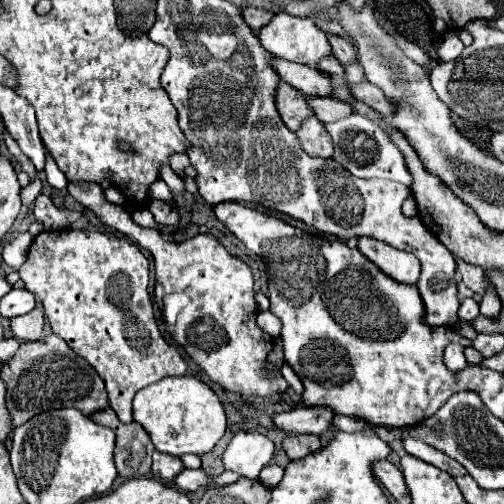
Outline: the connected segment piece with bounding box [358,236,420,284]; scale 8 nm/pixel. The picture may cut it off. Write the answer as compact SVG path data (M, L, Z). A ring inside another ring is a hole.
M360 236L358 248L366 258L370 258L378 268L382 268L382 272L392 276L394 280L416 284L420 264L418 264L418 258L412 256L410 252L398 250L372 236Z

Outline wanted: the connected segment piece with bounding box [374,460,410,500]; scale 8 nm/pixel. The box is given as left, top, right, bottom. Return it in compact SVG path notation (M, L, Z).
M380 460L374 464L374 474L376 478L382 482L382 486L396 498L408 498L410 496L410 490L406 486L406 480L402 476L402 472L398 470L398 466L394 466L392 462L388 460Z

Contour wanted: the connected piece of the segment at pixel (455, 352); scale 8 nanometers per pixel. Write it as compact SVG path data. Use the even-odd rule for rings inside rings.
M452 342L446 352L444 352L444 364L450 368L450 370L462 370L468 362L464 358L464 346L458 344L458 342Z

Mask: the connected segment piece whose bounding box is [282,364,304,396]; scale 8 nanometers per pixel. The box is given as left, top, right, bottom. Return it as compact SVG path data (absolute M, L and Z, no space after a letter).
M284 364L284 368L282 368L282 376L284 376L284 380L290 384L290 388L292 388L296 394L300 394L300 396L302 396L302 392L304 392L302 382L300 382L300 378L292 372L292 368L288 368L288 366Z

